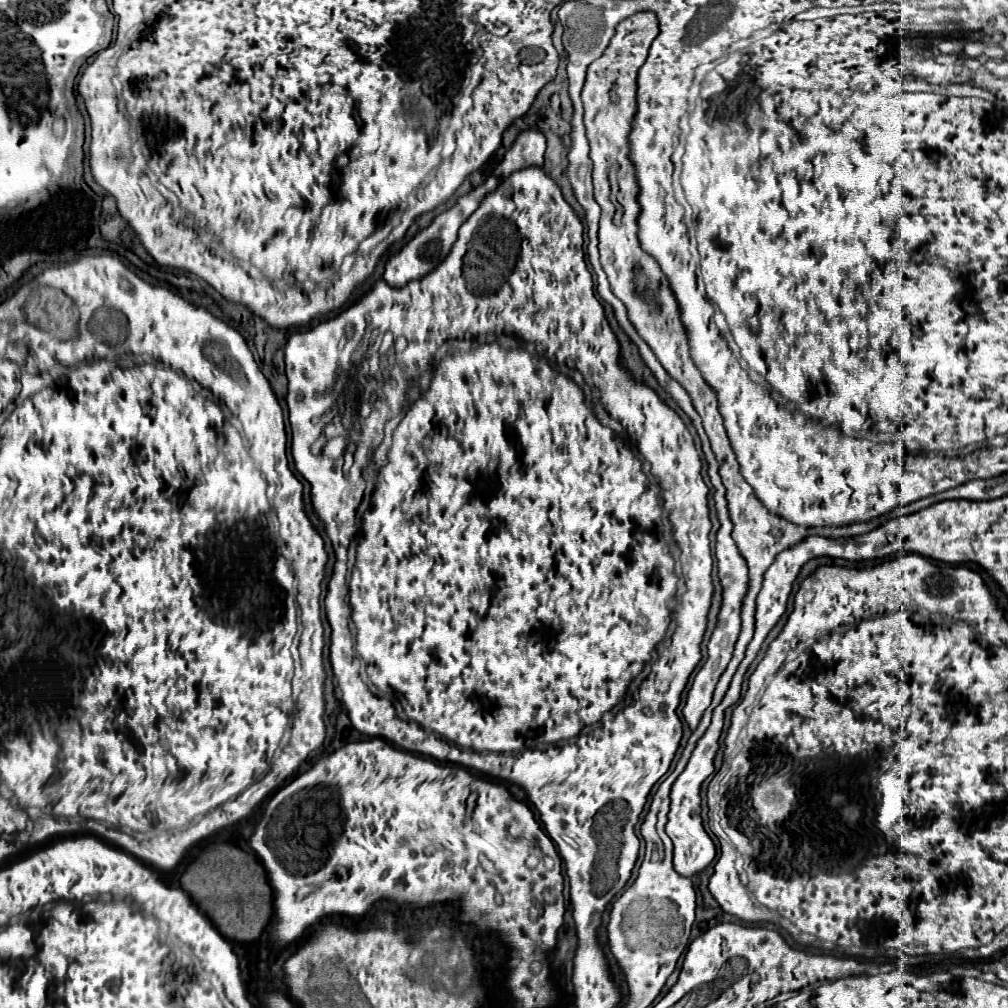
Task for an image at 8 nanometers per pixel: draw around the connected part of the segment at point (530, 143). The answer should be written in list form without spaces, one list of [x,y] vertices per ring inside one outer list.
[[[526,128],[518,134],[508,150],[508,174],[526,168],[530,164],[542,166],[546,150],[546,136],[538,128]]]

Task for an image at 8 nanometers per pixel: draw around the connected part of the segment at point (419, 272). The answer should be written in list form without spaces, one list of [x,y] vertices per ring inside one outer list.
[[[490,174],[480,186],[472,188],[468,194],[464,194],[462,198],[458,198],[458,202],[456,202],[450,210],[446,210],[446,212],[442,212],[440,216],[436,216],[436,218],[430,222],[430,226],[422,228],[412,240],[408,240],[398,252],[394,252],[394,254],[388,258],[388,262],[386,262],[386,266],[384,266],[384,280],[386,280],[390,286],[404,286],[404,284],[408,284],[408,282],[412,282],[412,280],[418,280],[418,278],[426,276],[430,270],[434,270],[434,268],[448,256],[452,244],[456,242],[460,224],[462,224],[464,220],[468,220],[468,216],[480,206],[482,198],[484,198],[488,192],[492,192],[500,182],[502,182],[500,176]]]

